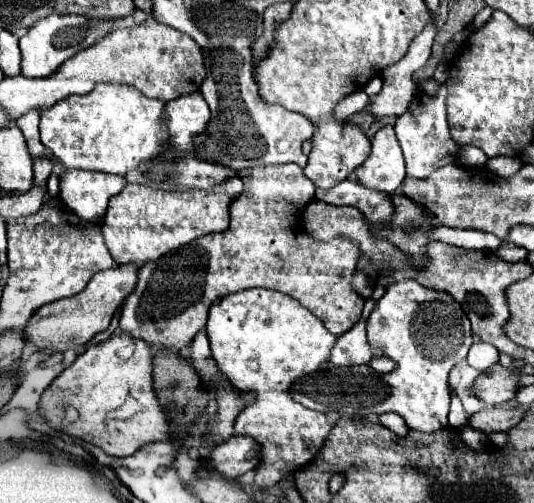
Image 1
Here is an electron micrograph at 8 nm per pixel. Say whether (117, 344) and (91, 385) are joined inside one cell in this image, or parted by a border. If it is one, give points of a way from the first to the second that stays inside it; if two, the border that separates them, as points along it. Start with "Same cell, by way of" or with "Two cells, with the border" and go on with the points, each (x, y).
Same cell, by way of (109, 351)

